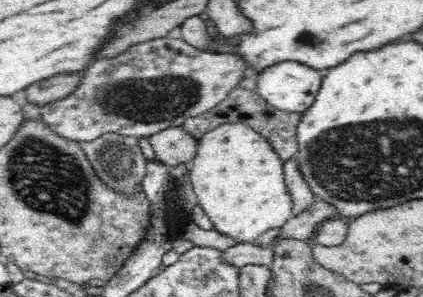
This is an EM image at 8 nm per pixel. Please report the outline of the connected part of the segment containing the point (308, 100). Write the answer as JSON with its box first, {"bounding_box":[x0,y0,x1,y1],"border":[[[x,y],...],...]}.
{"bounding_box":[255,61,324,113],"border":[[[296,61],[279,62],[255,76],[255,92],[280,113],[304,113],[314,105],[315,95],[322,89],[324,76],[324,71],[310,68]]]}

